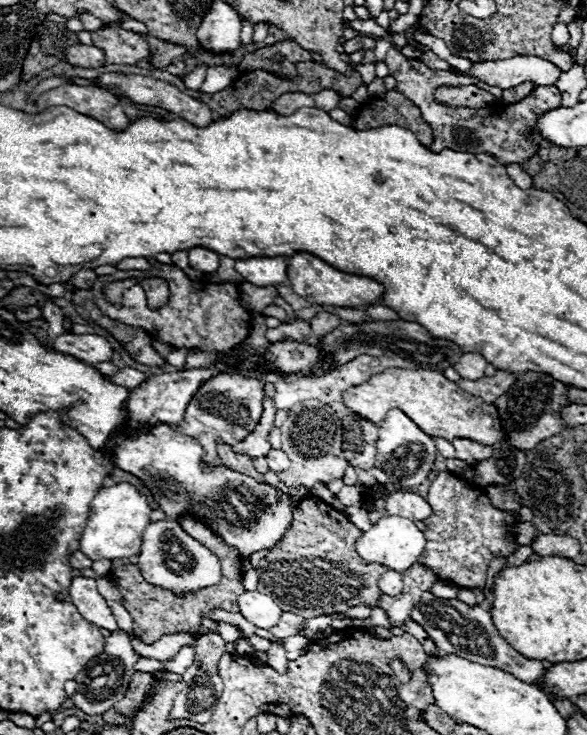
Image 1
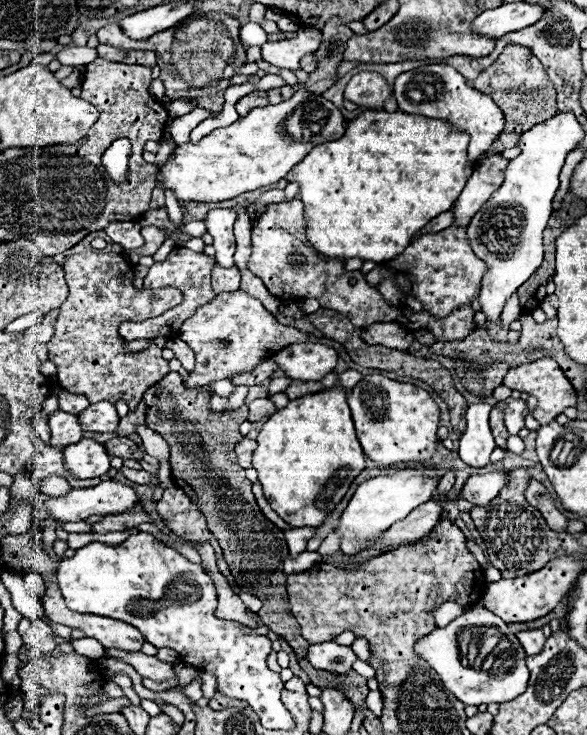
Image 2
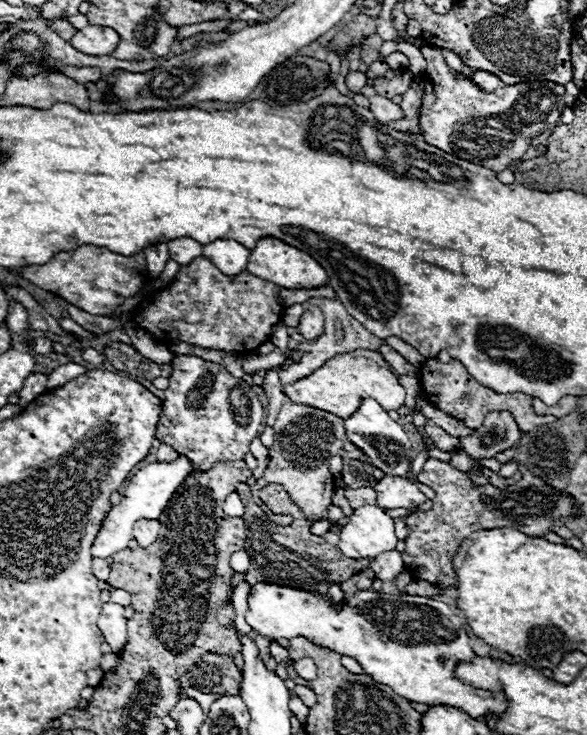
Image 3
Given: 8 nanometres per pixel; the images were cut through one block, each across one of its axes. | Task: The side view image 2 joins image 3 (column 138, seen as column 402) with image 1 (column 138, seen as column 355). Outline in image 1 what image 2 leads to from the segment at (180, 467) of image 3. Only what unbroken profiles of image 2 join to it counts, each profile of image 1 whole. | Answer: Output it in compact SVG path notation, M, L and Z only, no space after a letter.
M120 482L110 488L102 488L92 500L90 516L80 538L80 552L90 560L116 560L140 554L142 536L146 524L150 524L150 512L148 500L134 486Z

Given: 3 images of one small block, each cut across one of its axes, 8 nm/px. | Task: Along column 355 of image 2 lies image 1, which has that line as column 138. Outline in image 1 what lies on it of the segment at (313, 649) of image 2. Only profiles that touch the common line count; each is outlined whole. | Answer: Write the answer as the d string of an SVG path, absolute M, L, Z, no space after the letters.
M114 630L104 644L104 654L96 656L94 660L90 660L90 664L76 676L78 682L78 690L76 694L70 698L82 712L86 714L104 714L108 710L114 708L114 704L118 700L124 698L128 684L132 680L132 676L136 674L134 664L140 660L142 656L136 654L136 650L132 648L132 640L126 632L122 630Z

